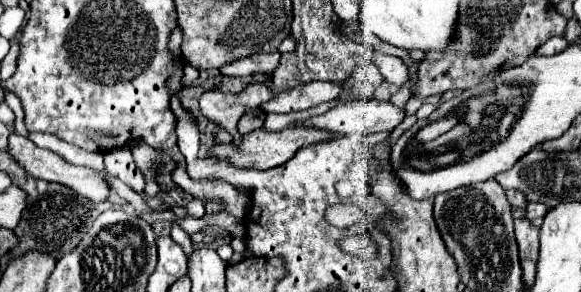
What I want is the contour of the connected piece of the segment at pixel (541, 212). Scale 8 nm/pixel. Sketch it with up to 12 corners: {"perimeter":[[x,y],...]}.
{"perimeter":[[528,203],[526,217],[544,219],[548,207],[544,203]]}

